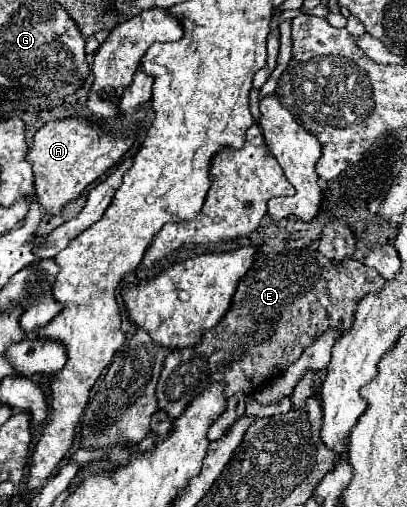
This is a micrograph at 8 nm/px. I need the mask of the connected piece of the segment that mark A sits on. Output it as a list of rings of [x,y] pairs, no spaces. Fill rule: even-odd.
[[[81,118],[47,122],[41,130],[37,130],[33,138],[33,148],[25,156],[33,164],[35,190],[43,210],[49,216],[61,216],[65,204],[79,198],[79,194],[91,182],[95,182],[111,166],[115,166],[121,156],[131,148],[131,144],[133,136],[101,132]]]

